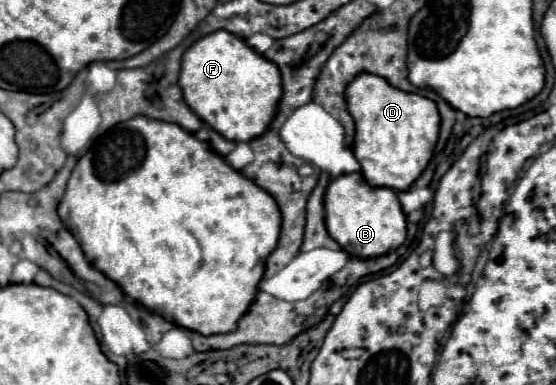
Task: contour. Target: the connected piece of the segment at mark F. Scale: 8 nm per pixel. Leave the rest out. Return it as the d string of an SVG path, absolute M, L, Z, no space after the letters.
M214 31L202 37L184 53L180 87L184 101L204 123L222 137L244 143L266 131L282 95L282 79L276 63L264 59L244 39L228 31Z

